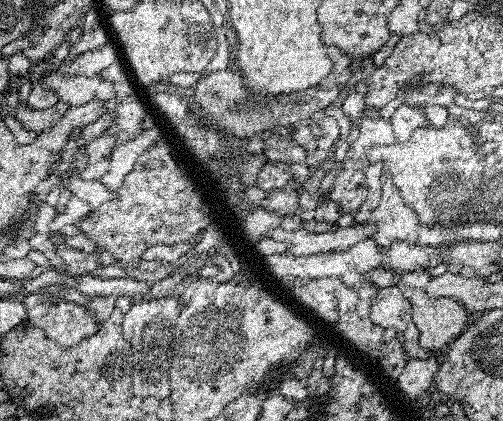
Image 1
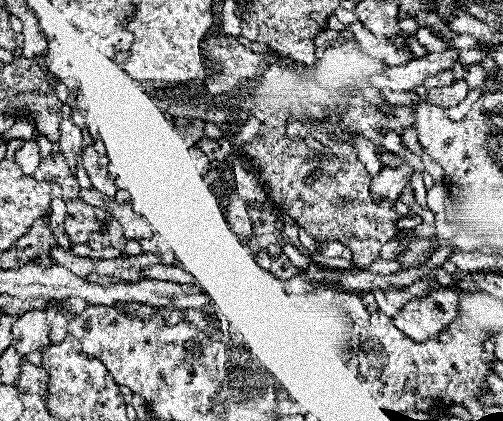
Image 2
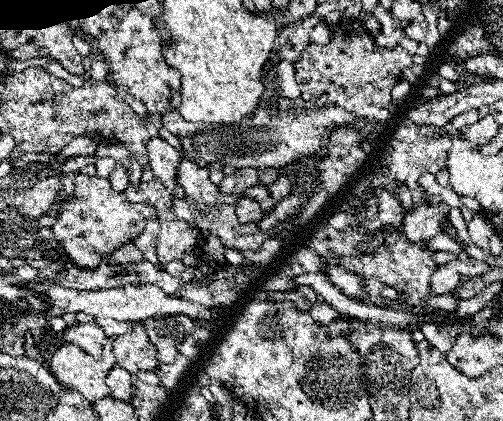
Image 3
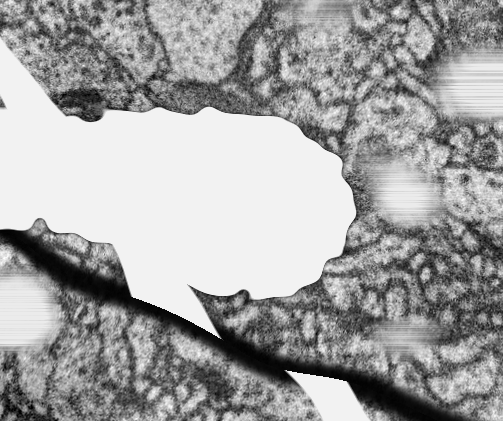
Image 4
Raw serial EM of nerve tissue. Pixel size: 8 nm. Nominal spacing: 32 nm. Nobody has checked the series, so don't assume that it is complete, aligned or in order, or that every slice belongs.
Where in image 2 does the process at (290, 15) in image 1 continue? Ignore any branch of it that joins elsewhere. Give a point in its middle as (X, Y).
(183, 10)

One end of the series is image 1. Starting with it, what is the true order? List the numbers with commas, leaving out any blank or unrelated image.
1, 2, 3, 4

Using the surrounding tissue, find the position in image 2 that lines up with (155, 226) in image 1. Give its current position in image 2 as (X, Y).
(342, 222)

